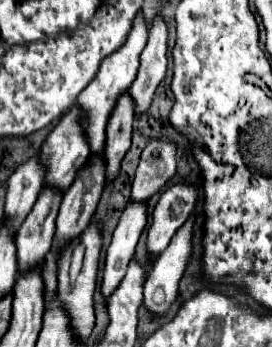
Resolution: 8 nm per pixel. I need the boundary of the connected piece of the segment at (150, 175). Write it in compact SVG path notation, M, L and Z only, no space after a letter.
M153 140L141 152L141 162L131 186L131 202L147 202L175 174L175 144Z

